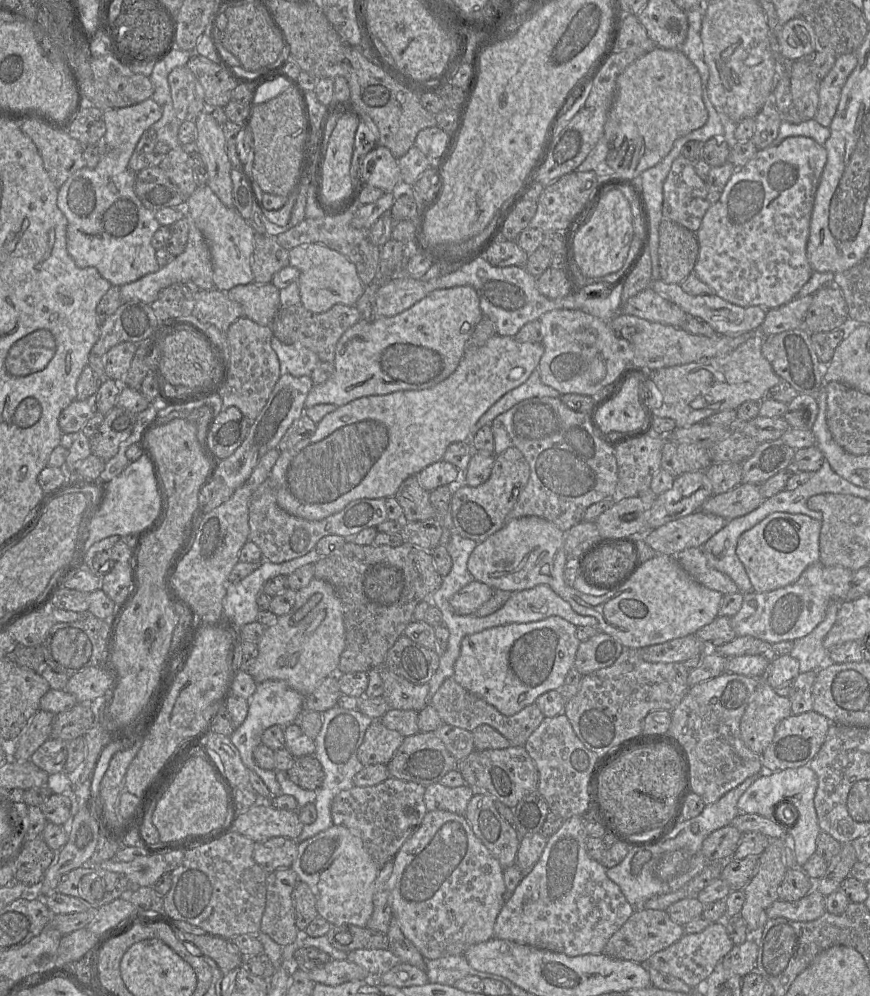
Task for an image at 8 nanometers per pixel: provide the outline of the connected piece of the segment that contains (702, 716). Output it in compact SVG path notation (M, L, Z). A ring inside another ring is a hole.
M723 672L719 676L690 687L680 703L671 711L671 723L665 733L685 752L690 767L692 792L699 795L706 805L716 802L748 777L759 775L764 771L761 754L749 749L740 733L740 720L758 685L758 678Z

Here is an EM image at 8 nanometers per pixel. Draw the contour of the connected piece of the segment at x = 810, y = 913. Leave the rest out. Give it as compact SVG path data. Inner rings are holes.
M813 889L795 902L776 900L766 911L766 919L786 918L792 921L809 922L826 912L826 897Z

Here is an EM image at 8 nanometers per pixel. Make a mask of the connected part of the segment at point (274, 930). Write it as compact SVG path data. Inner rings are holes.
M291 867L275 870L266 878L266 906L260 931L282 947L298 937L292 893L299 881Z

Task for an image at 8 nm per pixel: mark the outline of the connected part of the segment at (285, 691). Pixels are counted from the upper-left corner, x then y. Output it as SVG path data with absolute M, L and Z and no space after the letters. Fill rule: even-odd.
M266 680L257 684L257 688L249 699L249 709L243 723L238 726L230 736L232 744L237 748L243 764L253 770L268 787L272 796L282 793L274 770L265 770L257 765L254 760L254 749L262 743L261 737L266 729L279 725L285 727L298 722L303 713L303 702L305 696L289 687L281 680Z

